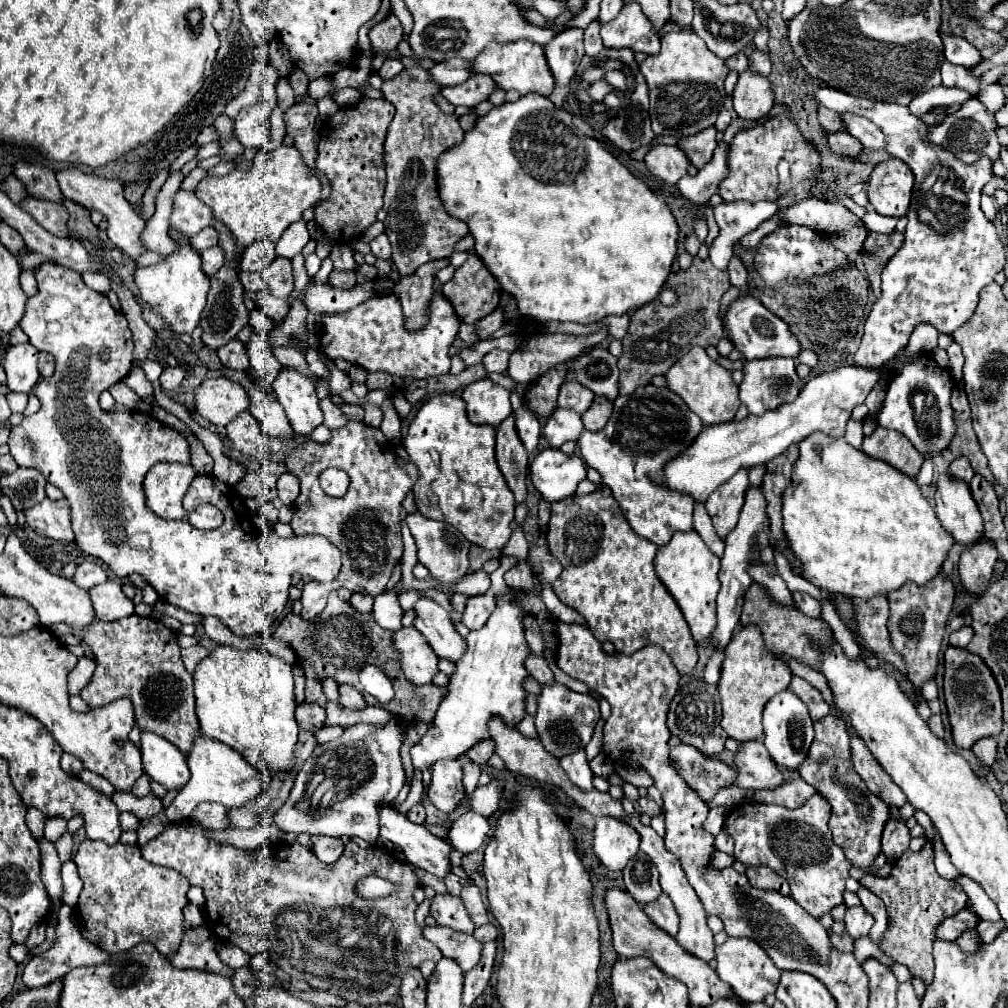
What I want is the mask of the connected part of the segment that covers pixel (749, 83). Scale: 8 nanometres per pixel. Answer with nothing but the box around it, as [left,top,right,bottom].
[733,71,775,119]

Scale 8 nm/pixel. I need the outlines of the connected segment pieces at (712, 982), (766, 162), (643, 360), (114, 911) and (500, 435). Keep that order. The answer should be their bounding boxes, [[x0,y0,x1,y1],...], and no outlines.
[[605,889,737,1007],[719,115,823,201],[617,257,729,395],[73,839,189,955],[497,413,529,503]]

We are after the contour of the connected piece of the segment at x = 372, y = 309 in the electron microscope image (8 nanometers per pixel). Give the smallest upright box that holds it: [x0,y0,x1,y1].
[319,293,459,391]

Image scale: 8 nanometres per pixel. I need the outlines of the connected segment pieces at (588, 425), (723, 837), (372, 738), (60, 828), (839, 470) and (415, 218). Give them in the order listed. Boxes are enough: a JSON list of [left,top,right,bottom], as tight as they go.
[[583,397,613,431],[715,831,733,855],[271,719,405,843],[45,817,67,841],[783,435,955,599],[381,65,469,275]]

